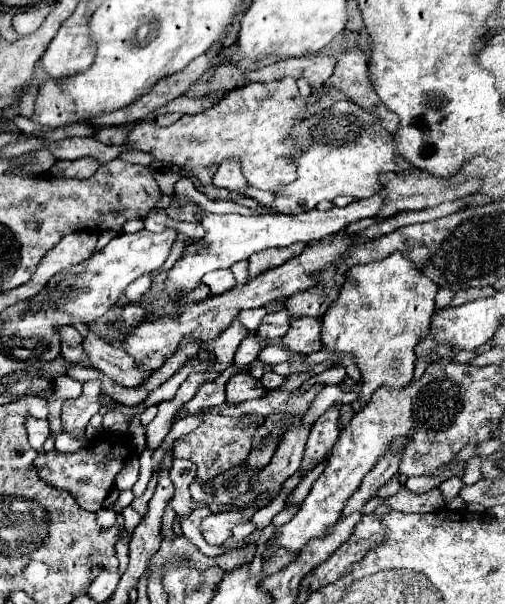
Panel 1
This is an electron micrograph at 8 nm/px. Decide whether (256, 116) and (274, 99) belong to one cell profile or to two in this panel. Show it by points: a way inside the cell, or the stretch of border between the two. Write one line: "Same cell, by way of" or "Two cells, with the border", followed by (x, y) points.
Same cell, by way of (269, 111)

